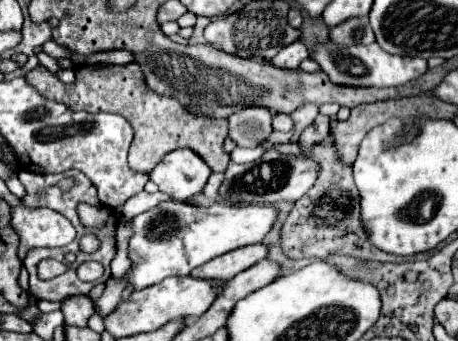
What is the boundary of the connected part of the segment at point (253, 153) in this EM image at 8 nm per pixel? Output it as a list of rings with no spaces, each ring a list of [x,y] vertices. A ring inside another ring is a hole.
[[[260,145],[256,149],[234,149],[230,153],[230,158],[236,163],[246,164],[260,159],[264,153],[266,153],[266,145]]]

